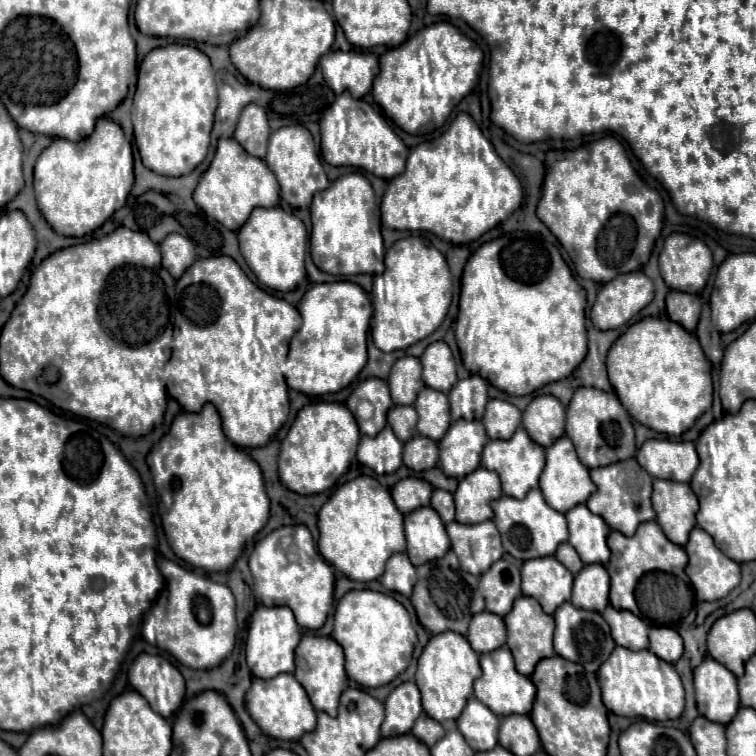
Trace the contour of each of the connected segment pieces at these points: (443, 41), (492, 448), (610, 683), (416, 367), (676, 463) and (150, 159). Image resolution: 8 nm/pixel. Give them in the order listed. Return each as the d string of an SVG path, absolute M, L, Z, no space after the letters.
M434 23L430 27L420 29L414 37L406 39L400 47L388 49L380 57L380 75L374 79L372 97L400 129L412 135L424 135L446 123L452 109L464 99L464 95L473 91L481 69L482 49L474 41L470 41L452 23Z
M518 427L510 439L496 439L496 441L486 443L484 455L482 455L482 465L500 475L502 491L506 495L512 495L514 499L524 499L524 495L532 487L538 487L538 477L544 469L544 447L540 447L538 443L532 443L532 439L528 439L528 433L524 431L524 427Z
M616 647L612 655L600 665L598 683L604 705L616 715L668 721L680 717L684 711L684 687L678 673L674 671L674 665L656 659L656 655L652 655L648 649L632 651L626 647Z
M402 357L392 365L388 387L396 405L412 405L422 385L422 367L416 357Z
M648 439L636 455L638 463L658 479L672 479L688 483L700 465L696 447L692 441Z
M166 45L152 49L138 69L138 87L134 95L134 109L132 109L132 125L134 125L134 139L142 157L142 163L160 173L160 175L186 175L190 173L208 153L210 147L210 129L214 121L214 111L218 105L216 83L214 83L214 69L210 59L192 45Z

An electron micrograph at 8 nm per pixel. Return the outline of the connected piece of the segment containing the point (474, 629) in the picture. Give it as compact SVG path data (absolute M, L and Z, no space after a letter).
M482 611L480 615L474 615L466 639L470 641L476 653L488 653L502 647L506 639L502 617L492 615L490 611Z

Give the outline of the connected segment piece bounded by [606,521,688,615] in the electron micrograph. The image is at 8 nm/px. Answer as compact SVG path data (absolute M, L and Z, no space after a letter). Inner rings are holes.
M656 521L640 523L640 527L636 529L636 533L632 537L612 531L608 535L608 547L612 547L612 559L606 565L606 569L610 573L610 603L616 609L628 609L628 611L640 615L640 609L634 601L634 587L636 587L636 581L646 571L666 571L666 573L680 577L682 581L688 581L688 577L684 573L684 567L688 563L686 551L682 547L676 547L664 535L664 531L660 531L660 525Z

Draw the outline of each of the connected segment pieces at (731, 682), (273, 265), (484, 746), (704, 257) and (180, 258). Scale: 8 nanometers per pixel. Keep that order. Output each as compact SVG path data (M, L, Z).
M712 657L694 669L694 691L698 711L716 723L728 725L740 707L736 675Z
M256 207L244 227L238 231L240 241L240 253L246 259L252 273L258 277L262 285L274 291L292 291L306 279L304 269L304 257L306 257L306 243L308 243L308 231L304 223L292 215L286 213L282 207Z
M476 697L468 699L462 715L456 719L460 733L474 751L488 751L498 743L498 715Z
M672 233L660 253L660 273L670 289L700 293L712 273L712 251L686 233Z
M172 233L168 235L162 243L160 243L160 251L162 251L162 263L164 269L178 279L196 259L196 251L194 245L188 237L180 235L180 233Z

